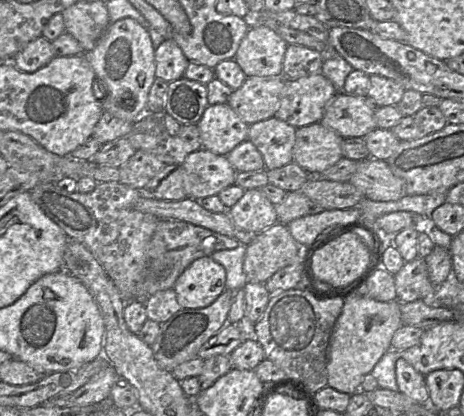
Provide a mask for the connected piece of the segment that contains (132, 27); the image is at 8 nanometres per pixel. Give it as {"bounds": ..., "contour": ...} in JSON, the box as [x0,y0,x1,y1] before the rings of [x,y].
{"bounds":[87,18,156,123],"contour":[[[132,18],[110,23],[96,46],[87,54],[96,77],[107,87],[103,111],[121,120],[135,123],[147,113],[150,88],[156,79],[155,50],[148,31]]]}

